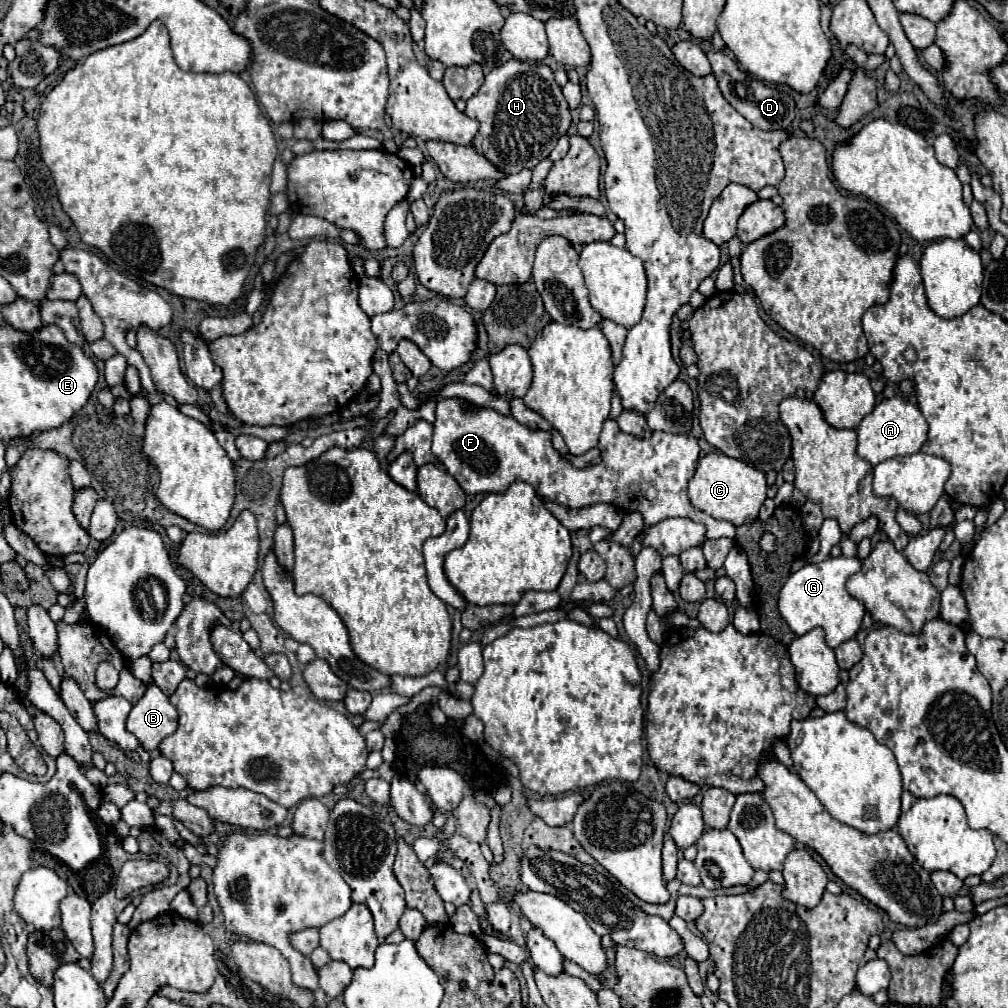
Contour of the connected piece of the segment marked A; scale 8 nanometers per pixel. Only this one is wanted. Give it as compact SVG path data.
M894 396L894 398L884 398L880 404L876 404L874 410L862 418L856 434L858 434L858 454L872 466L876 466L888 458L918 452L926 442L928 424L914 402Z

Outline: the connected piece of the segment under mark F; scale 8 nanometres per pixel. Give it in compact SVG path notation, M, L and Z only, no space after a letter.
M442 398L436 402L436 420L434 420L434 436L432 436L432 454L446 466L448 474L452 474L458 484L468 494L502 494L508 490L512 482L526 482L530 484L540 498L556 500L558 504L564 504L566 508L586 508L594 506L598 502L612 504L626 512L640 512L644 516L646 527L658 524L664 518L670 516L686 516L690 520L706 524L708 532L706 538L734 538L736 526L726 520L714 520L712 516L700 512L694 508L688 500L688 482L696 472L698 466L698 440L692 436L680 436L680 434L666 434L666 432L654 432L652 438L636 438L630 434L624 434L614 420L606 420L602 434L600 434L600 452L602 462L594 464L592 468L572 468L566 460L560 460L560 454L552 448L550 434L544 430L530 430L528 426L518 424L512 416L498 414L492 408L470 404L464 398Z

